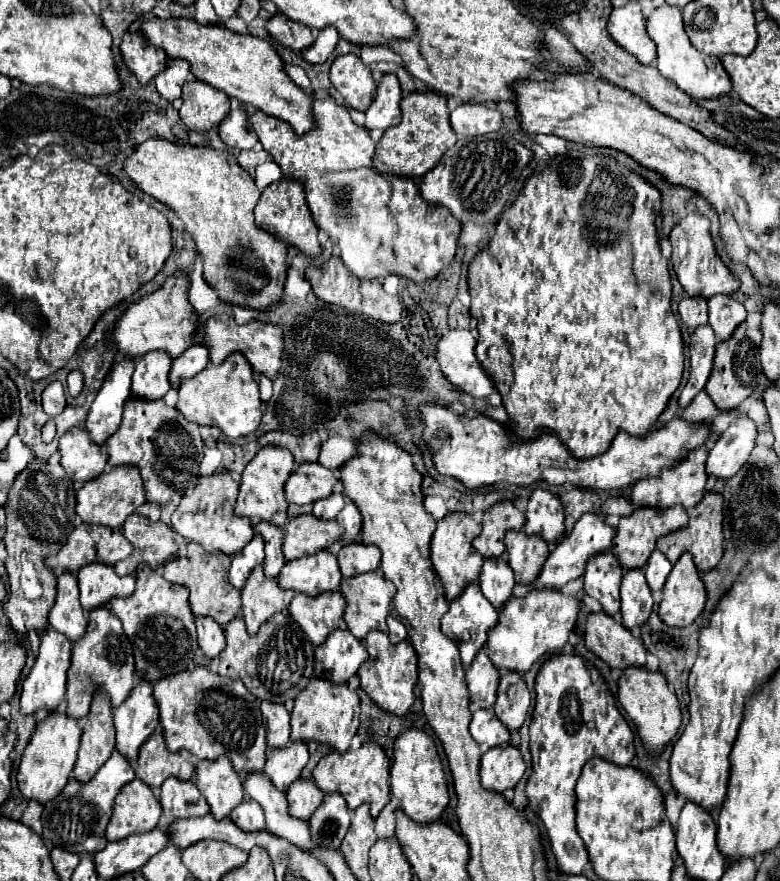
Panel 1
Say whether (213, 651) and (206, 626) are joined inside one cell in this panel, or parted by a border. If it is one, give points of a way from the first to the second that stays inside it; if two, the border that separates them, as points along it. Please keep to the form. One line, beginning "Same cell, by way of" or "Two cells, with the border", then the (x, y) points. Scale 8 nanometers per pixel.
Same cell, by way of (207, 639)

